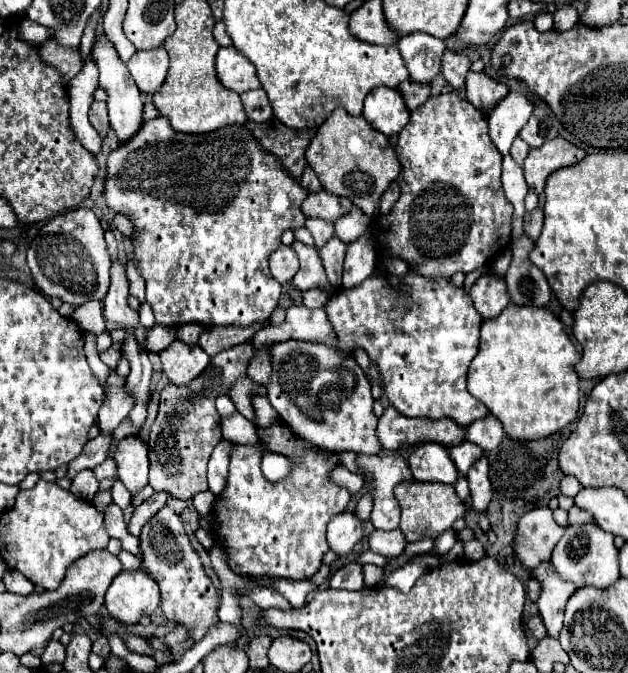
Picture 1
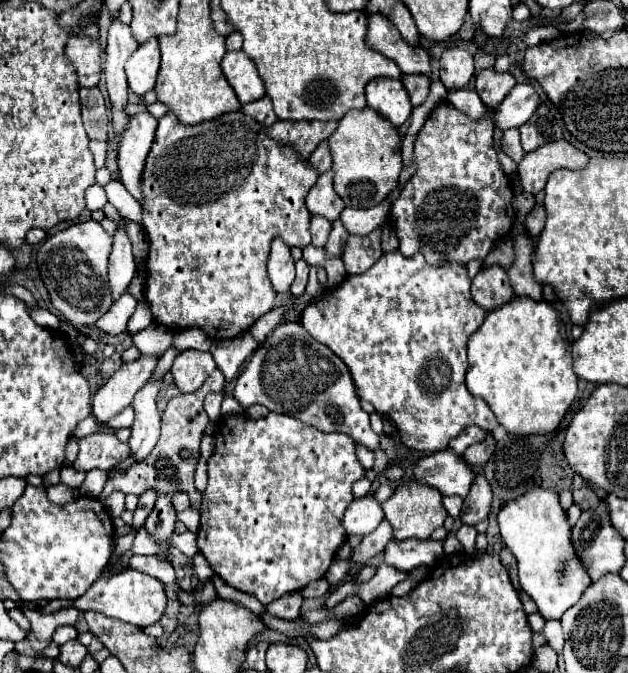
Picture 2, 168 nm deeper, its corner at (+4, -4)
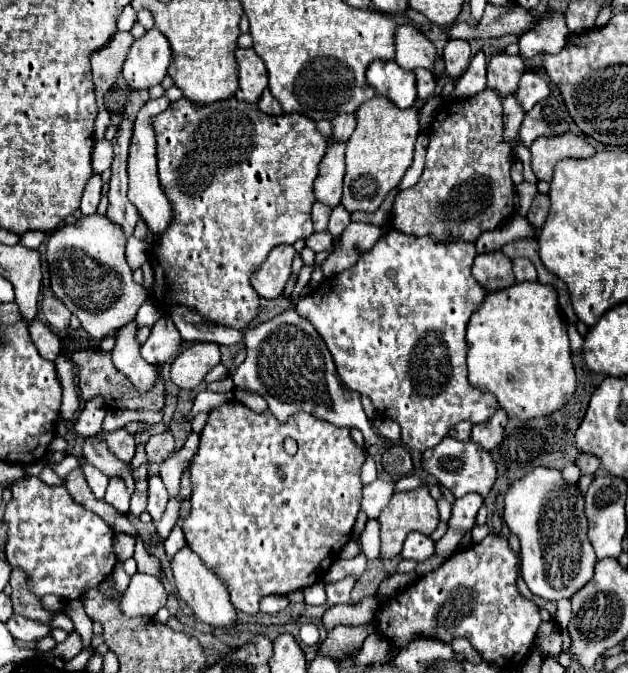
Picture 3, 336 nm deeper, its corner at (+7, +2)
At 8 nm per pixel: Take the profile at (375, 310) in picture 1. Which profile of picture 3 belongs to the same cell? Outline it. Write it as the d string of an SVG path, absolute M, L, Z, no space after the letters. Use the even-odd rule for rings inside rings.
M390 230L384 238L380 238L376 242L376 246L370 252L366 252L358 260L356 266L348 268L342 274L336 274L336 276L324 280L306 298L300 298L296 302L296 310L300 312L300 316L304 316L310 324L314 324L316 332L326 342L332 358L334 358L336 370L340 374L340 380L344 382L344 386L350 388L350 390L356 390L356 392L360 392L364 396L368 396L372 400L374 408L382 416L386 416L390 420L396 420L400 424L400 428L402 428L402 442L404 442L404 446L410 448L410 450L414 450L414 452L424 452L424 450L436 446L448 434L448 430L454 424L458 424L462 420L468 420L472 424L480 424L480 422L488 420L498 410L498 402L494 400L494 396L488 394L488 392L480 392L466 378L466 340L464 340L464 336L466 336L466 324L468 324L470 316L480 308L480 304L482 304L482 300L486 296L484 288L480 288L476 284L476 280L472 278L472 274L470 274L474 258L476 258L476 248L470 242L458 240L458 242L446 242L446 244L442 244L442 242L434 242L434 240L426 238L426 236L418 238L418 236L402 234L398 230Z

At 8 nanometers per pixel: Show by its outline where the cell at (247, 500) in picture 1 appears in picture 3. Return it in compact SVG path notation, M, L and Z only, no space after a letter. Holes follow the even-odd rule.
M232 400L226 402L218 408L214 408L208 414L208 422L204 426L204 430L200 432L200 446L196 456L190 462L190 480L192 480L192 512L184 522L184 534L186 534L186 542L188 546L202 558L202 562L222 580L222 584L228 588L230 600L236 606L236 610L246 612L246 614L256 614L258 612L258 602L262 596L268 594L290 594L294 590L300 588L308 588L310 584L316 584L324 578L324 572L328 572L328 568L338 560L338 554L342 550L342 546L350 540L352 534L352 526L358 514L358 502L362 496L362 482L360 482L360 468L366 460L366 452L350 438L350 430L348 428L338 428L334 424L328 424L312 414L306 412L298 412L292 418L288 418L288 422L278 422L272 412L264 412L264 414L256 414L250 408L246 408L244 404ZM286 438L294 438L298 442L298 452L294 456L288 456L288 452L284 450L284 440Z

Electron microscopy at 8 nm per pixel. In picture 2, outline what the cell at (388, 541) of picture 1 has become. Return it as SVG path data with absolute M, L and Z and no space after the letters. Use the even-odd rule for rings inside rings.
M411 538L405 542L395 542L391 540L385 548L385 562L395 566L401 572L411 572L419 566L433 566L443 558L443 542L435 540L419 540Z

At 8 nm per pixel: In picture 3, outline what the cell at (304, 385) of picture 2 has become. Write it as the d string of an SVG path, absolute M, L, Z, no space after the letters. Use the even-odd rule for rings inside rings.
M284 310L256 328L238 330L238 336L246 346L246 360L232 372L234 386L242 392L260 394L280 422L296 412L308 412L334 426L358 428L368 446L378 442L372 424L364 414L360 394L342 384L324 340L308 320L296 314L296 310Z

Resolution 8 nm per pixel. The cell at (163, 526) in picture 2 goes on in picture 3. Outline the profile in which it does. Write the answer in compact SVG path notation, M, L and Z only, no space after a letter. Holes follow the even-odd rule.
M150 474L150 478L148 478L148 512L150 512L154 524L164 514L168 498L170 496L162 484L162 478L158 474Z

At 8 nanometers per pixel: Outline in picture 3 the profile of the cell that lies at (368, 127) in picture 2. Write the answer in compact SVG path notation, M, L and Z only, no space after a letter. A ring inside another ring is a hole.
M374 96L372 100L364 102L360 110L354 112L354 116L356 116L356 128L346 142L346 176L344 176L342 206L348 212L356 212L356 210L374 212L384 202L386 194L400 184L404 172L412 164L414 142L418 136L418 110L416 108L400 110L394 104L390 104L384 96Z

